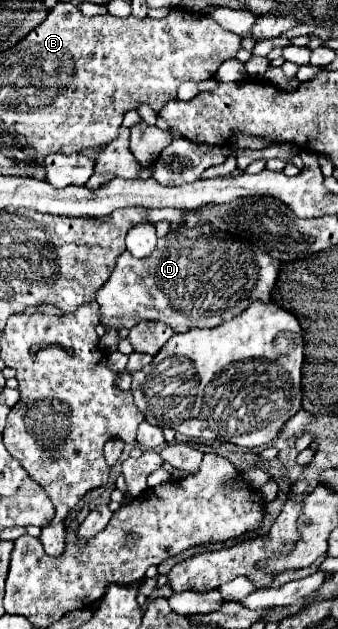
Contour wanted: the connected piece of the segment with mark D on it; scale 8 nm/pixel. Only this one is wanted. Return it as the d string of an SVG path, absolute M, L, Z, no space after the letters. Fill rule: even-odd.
M194 211L184 215L186 227L178 231L170 231L166 237L158 239L156 251L146 259L134 259L128 251L124 251L118 257L118 265L104 283L96 295L96 303L100 305L100 323L106 329L130 329L132 325L138 325L140 321L162 321L168 327L174 329L174 333L186 333L188 329L204 329L204 327L216 327L222 321L228 321L242 313L250 303L254 301L270 301L270 291L278 277L280 263L270 257L264 251L254 249L242 249L240 241L234 239L228 233L214 231L204 225L204 231L212 231L210 235L200 237L186 237L188 229L200 227Z

